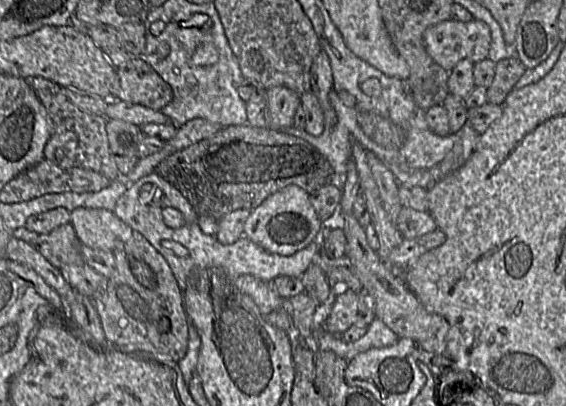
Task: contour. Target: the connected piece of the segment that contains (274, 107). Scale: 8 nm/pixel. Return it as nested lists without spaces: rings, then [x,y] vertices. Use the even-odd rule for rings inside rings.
[[[282,86],[267,89],[269,128],[283,131],[294,127],[294,116],[299,106],[301,101],[296,92]]]

